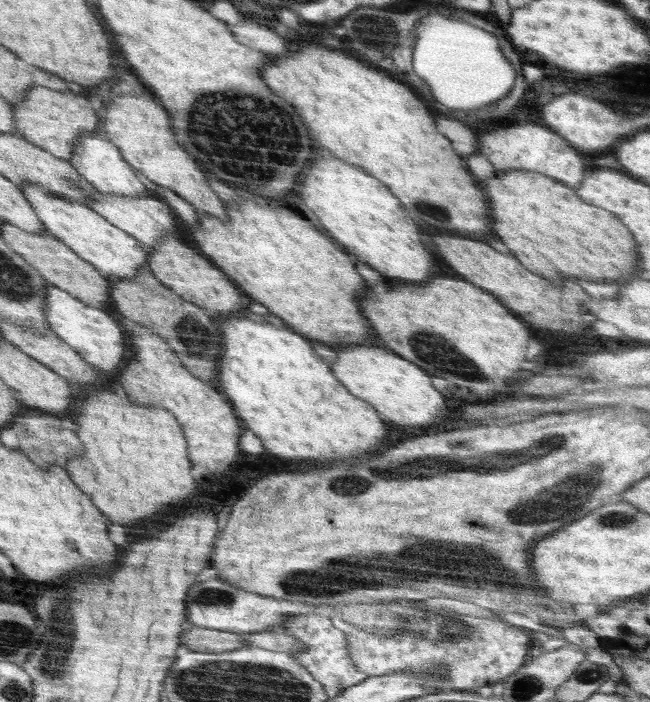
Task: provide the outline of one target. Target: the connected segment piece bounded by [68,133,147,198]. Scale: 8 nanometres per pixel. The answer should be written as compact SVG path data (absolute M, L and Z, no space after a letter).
M95 133L84 134L80 139L75 140L77 141L74 144L74 154L68 158L68 161L99 192L108 196L124 196L124 198L147 196L147 189L136 177L136 170L124 160L120 149L115 144L97 138Z

